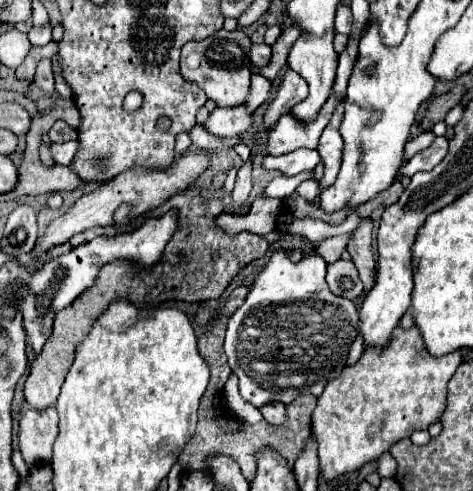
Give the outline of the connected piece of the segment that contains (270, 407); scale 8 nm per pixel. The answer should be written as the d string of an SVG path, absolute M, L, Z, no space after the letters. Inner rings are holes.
M270 402L270 404L262 406L260 412L262 412L262 416L268 424L280 426L280 424L286 422L286 406L282 402Z

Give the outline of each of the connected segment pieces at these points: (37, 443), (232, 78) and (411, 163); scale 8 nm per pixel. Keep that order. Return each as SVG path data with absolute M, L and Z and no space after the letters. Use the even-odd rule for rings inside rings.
M26 402L22 404L22 420L20 420L20 452L24 456L24 462L28 468L40 466L40 464L50 464L52 458L52 444L58 436L58 416L56 408L50 406L46 412L36 412L32 410Z
M218 30L206 40L190 42L182 46L180 72L186 80L196 82L206 92L208 100L214 100L218 108L236 108L244 104L246 96L250 94L250 78L252 78L250 48L252 48L252 40L246 32Z
M440 136L434 140L434 144L422 152L418 152L414 158L410 158L404 168L402 168L402 174L406 176L414 176L416 172L420 170L432 170L436 164L440 164L444 160L448 152L448 138L446 136Z

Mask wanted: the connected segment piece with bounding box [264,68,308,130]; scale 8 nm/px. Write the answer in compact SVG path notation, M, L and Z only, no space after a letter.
M288 68L286 74L284 74L284 78L282 78L282 84L278 88L276 98L272 100L270 108L266 110L264 130L268 130L270 126L274 126L282 114L288 114L294 104L298 104L300 100L306 98L306 94L308 94L306 80L302 80L302 76L298 76L298 72L294 72L294 70Z

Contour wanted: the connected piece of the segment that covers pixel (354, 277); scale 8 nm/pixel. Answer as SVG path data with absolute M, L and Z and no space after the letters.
M336 260L328 264L326 282L336 296L356 300L362 294L362 282L352 260Z

